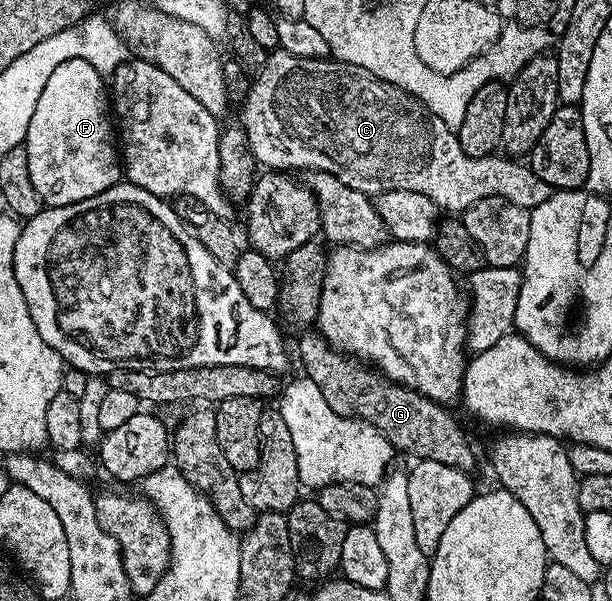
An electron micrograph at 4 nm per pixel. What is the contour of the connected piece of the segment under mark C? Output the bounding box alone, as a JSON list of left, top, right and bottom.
[240,48,552,212]

